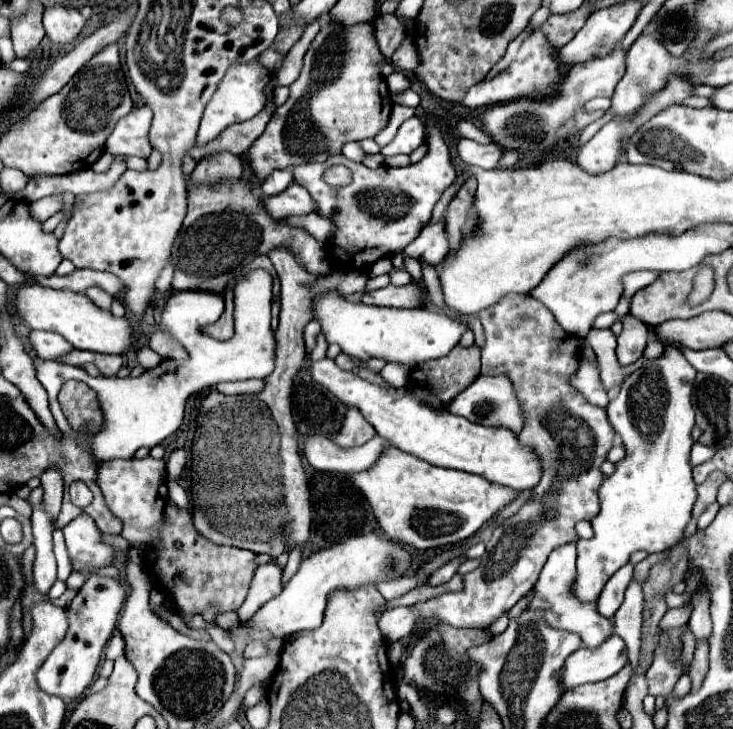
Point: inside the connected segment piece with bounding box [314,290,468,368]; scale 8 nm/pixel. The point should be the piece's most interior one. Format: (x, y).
(409, 336)

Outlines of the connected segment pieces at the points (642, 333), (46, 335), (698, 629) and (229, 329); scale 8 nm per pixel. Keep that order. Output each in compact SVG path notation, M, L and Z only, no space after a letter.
M632 314L624 316L622 320L622 334L618 336L618 346L616 346L616 356L620 364L632 364L642 356L642 350L648 340L648 326L640 320L636 320Z
M42 330L30 332L30 342L34 346L34 352L42 360L56 360L58 356L72 350L70 342L66 342L60 334Z
M700 590L696 594L696 606L694 606L694 612L692 612L690 622L688 622L694 638L704 640L704 642L710 640L710 630L712 630L712 620L708 614L708 600L706 598L708 598L706 590Z
M228 284L226 292L224 292L224 298L226 298L226 310L224 310L224 314L214 324L208 324L208 326L202 328L206 334L210 334L210 328L214 328L214 336L218 340L226 340L226 338L230 338L234 334L234 318L232 318L232 310L234 310L232 298L234 296L232 296L232 284Z

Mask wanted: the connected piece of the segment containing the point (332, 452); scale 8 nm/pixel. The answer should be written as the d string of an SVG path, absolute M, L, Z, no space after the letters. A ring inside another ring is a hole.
M378 434L370 442L350 450L342 450L326 436L312 436L306 440L306 460L314 470L352 474L370 470L370 466L374 466L374 462L378 462L382 452L390 446L392 444Z

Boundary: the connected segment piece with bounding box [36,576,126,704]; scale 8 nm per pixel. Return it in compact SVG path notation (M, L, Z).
M90 576L84 582L78 596L68 606L70 628L66 632L66 638L50 652L46 662L36 672L38 686L44 692L60 696L66 704L74 702L84 694L84 690L94 682L94 674L100 664L102 650L116 628L116 620L124 604L124 598L126 598L126 592L122 584L114 578Z

